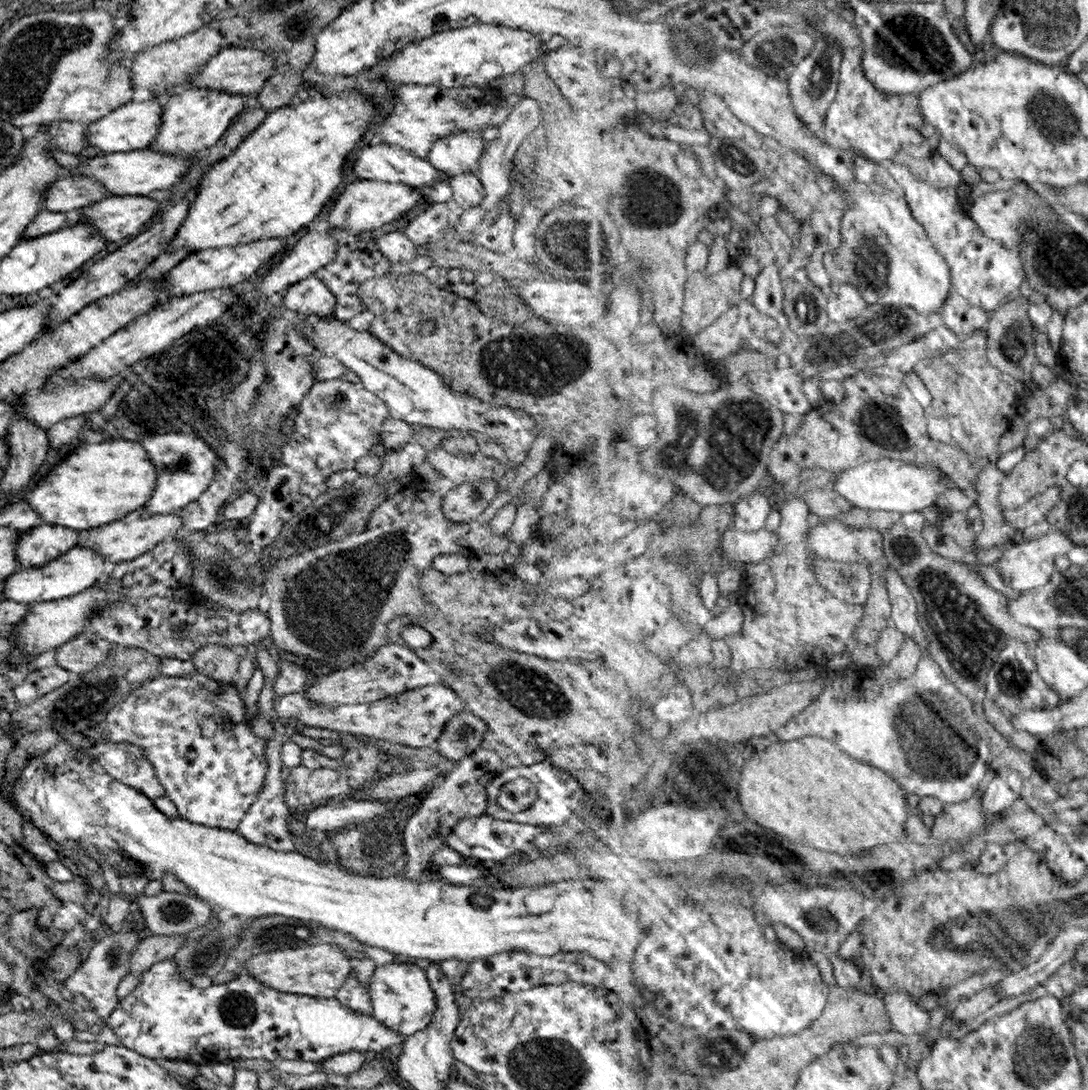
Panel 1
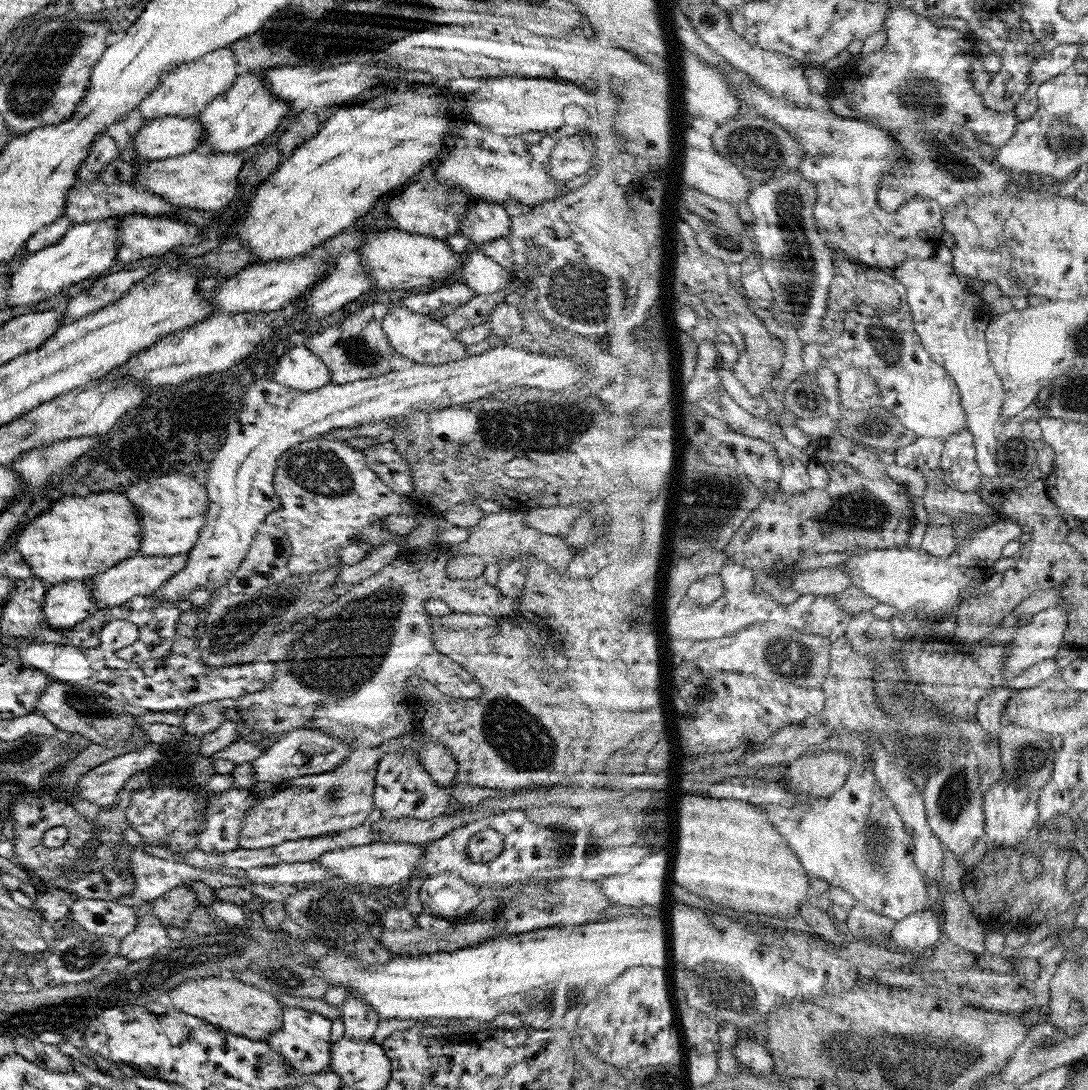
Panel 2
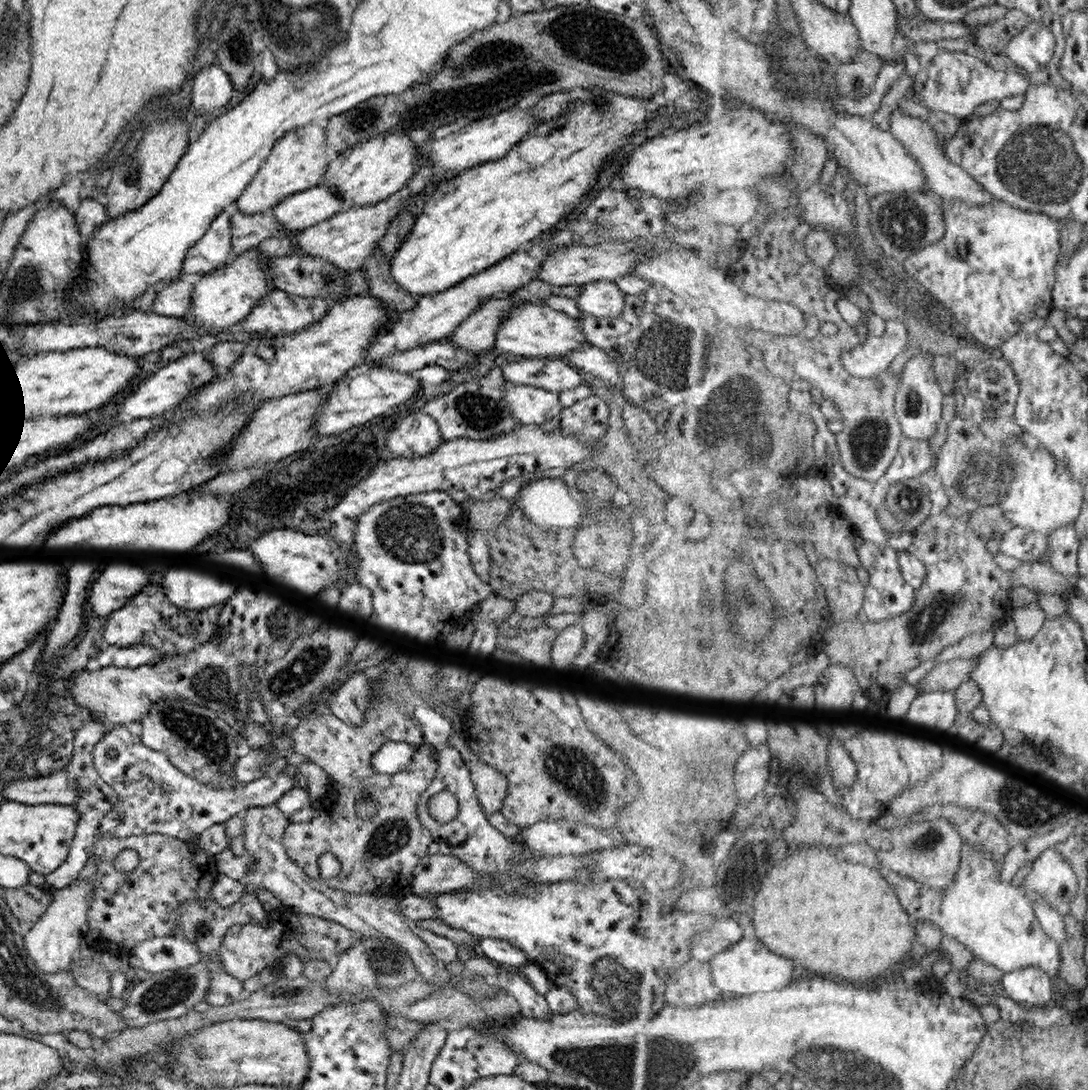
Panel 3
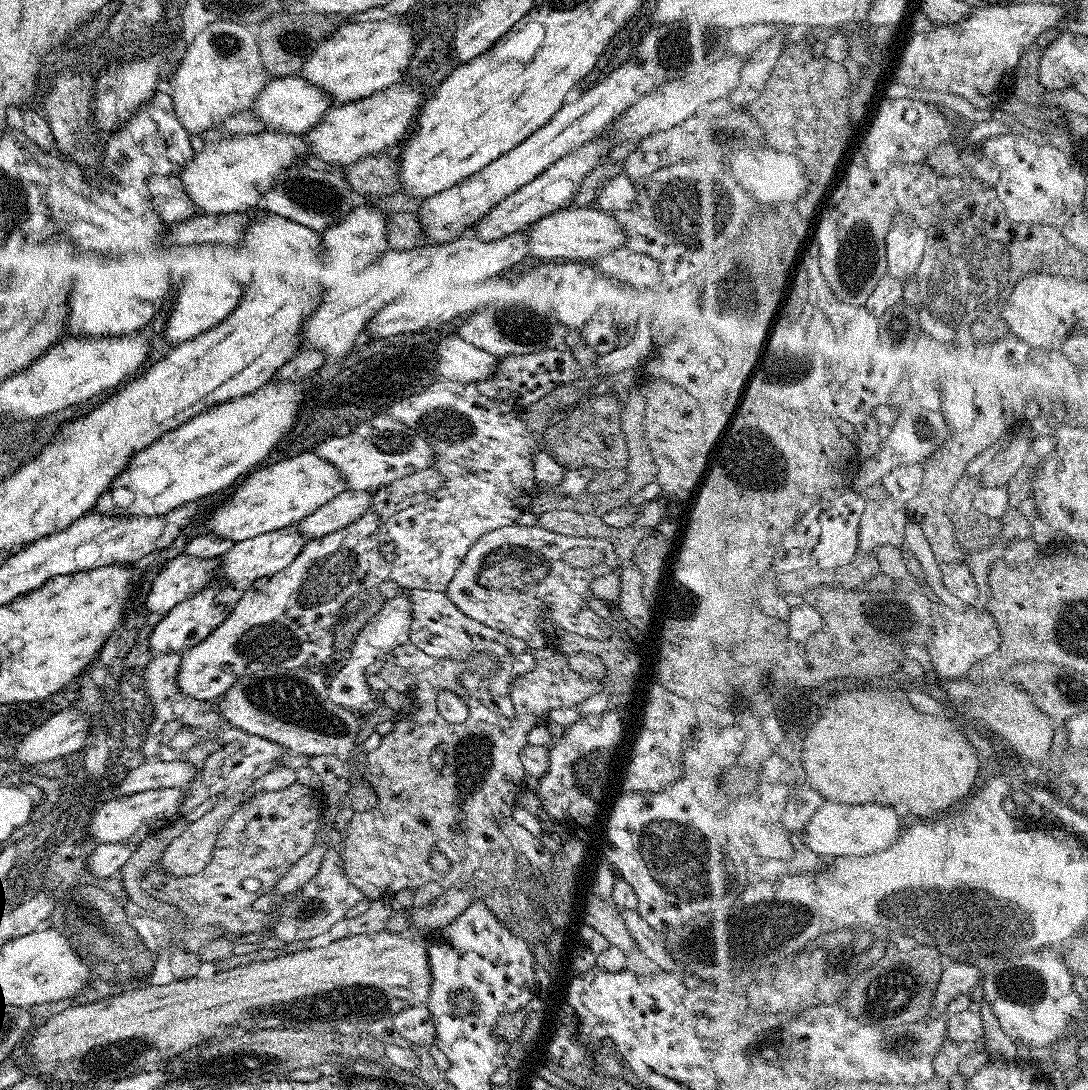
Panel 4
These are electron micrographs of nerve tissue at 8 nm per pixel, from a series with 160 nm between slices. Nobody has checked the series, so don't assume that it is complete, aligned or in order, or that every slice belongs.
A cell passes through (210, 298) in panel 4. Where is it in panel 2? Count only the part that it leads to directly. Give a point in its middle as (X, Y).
(22, 335)

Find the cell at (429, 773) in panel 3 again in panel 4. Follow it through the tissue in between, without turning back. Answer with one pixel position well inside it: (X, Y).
(439, 784)

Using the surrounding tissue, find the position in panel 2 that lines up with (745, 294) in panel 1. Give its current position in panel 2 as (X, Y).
(733, 361)

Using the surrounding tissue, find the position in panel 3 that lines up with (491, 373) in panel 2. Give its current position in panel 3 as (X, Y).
(576, 438)

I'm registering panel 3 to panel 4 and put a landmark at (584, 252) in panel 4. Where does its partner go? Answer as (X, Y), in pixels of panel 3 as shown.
(576, 361)

